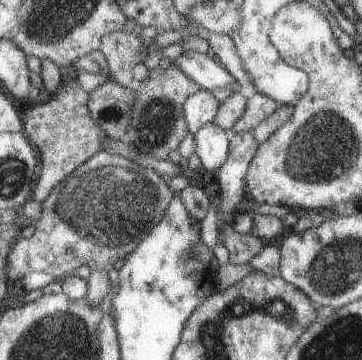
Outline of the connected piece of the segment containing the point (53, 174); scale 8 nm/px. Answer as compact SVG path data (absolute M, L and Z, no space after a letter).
M64 73L56 93L41 105L26 107L25 114L21 116L21 132L26 140L37 148L36 153L41 166L30 195L30 199L37 203L43 202L69 172L73 172L77 166L103 149L105 134L89 117L87 94L75 79L69 81Z

